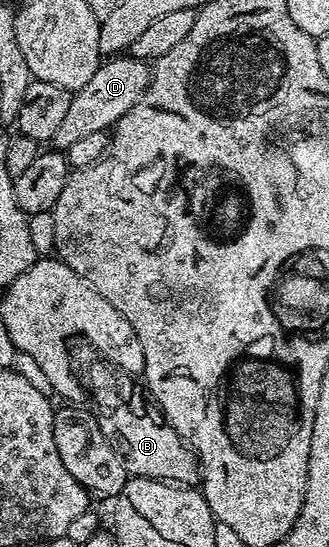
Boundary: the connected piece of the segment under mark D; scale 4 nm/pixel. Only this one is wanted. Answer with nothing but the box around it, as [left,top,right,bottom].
[51,55,151,151]

